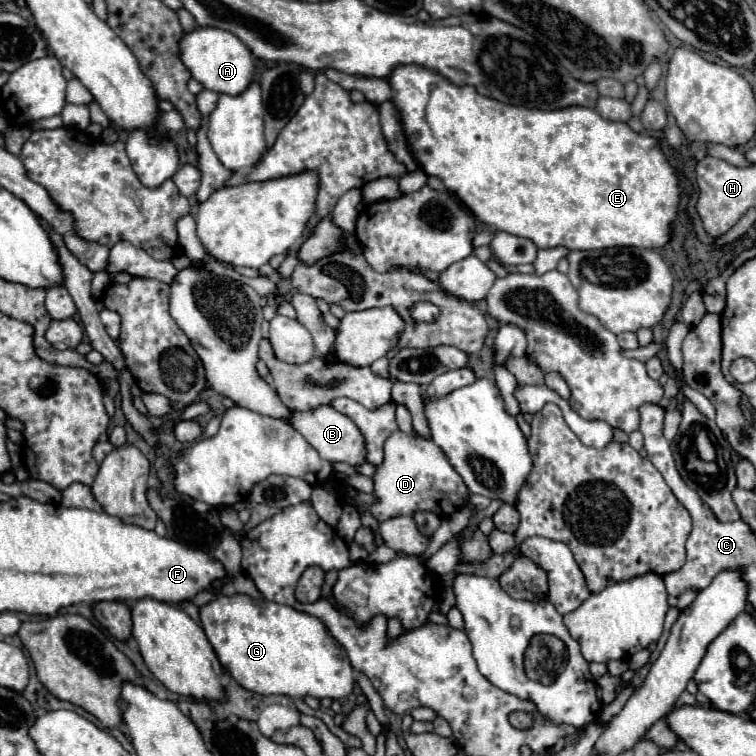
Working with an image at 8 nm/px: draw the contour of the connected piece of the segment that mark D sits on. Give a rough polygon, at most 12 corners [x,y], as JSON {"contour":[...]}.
{"contour":[[395,431],[373,475],[381,523],[461,509],[467,485],[445,453]]}

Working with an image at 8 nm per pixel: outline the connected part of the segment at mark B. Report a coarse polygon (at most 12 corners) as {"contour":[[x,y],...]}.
{"contour":[[333,407],[291,425],[331,463],[365,463],[365,437]]}

